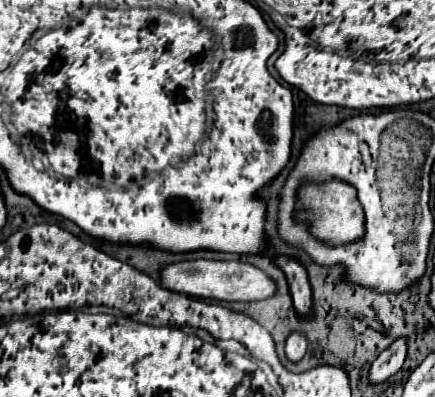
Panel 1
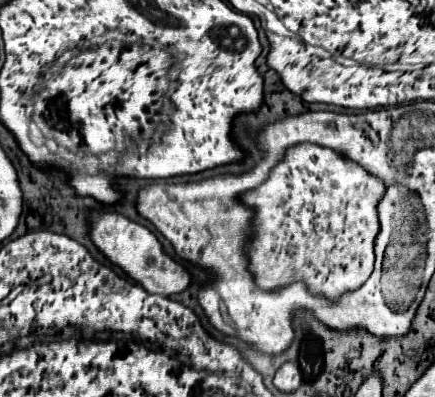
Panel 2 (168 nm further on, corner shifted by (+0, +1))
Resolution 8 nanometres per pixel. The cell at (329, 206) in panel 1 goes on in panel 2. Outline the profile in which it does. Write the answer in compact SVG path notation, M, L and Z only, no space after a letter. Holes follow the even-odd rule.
M313 143L291 147L261 187L241 195L246 205L259 205L257 231L249 247L249 269L255 273L257 283L263 289L277 289L301 279L313 293L323 293L327 297L337 297L345 291L357 289L357 285L363 285L363 281L371 275L375 261L373 241L379 231L379 197L383 197L383 183L359 165L351 165L351 161L335 155L335 151Z

